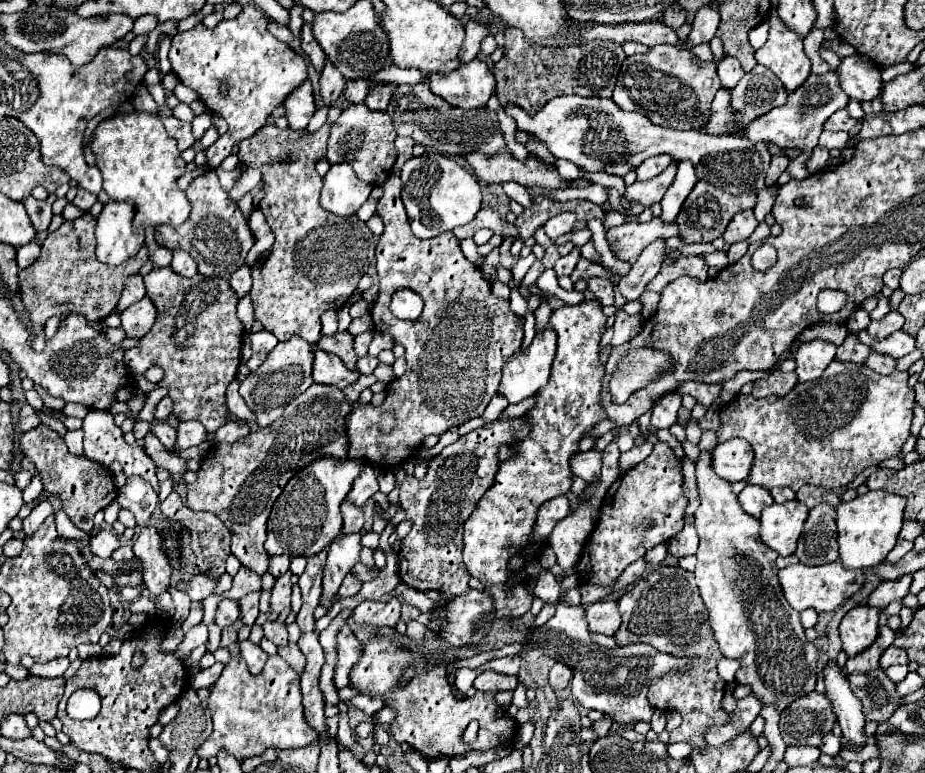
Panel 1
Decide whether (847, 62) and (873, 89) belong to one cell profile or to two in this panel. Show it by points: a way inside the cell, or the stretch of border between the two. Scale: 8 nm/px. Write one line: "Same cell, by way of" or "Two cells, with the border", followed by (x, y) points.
Same cell, by way of (860, 74)

